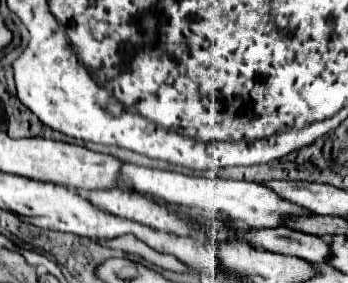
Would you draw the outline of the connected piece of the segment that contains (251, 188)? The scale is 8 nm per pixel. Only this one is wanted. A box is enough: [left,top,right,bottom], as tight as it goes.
[122,163,312,229]

